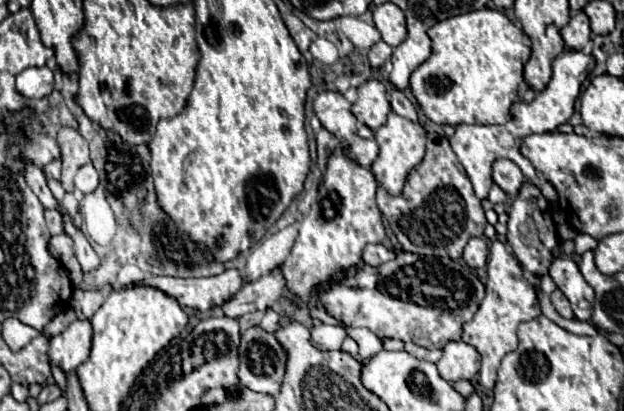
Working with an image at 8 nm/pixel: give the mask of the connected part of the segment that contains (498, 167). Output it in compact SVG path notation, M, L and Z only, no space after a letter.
M496 161L494 163L494 183L514 199L520 187L524 185L524 175L520 167L514 165L512 161Z

